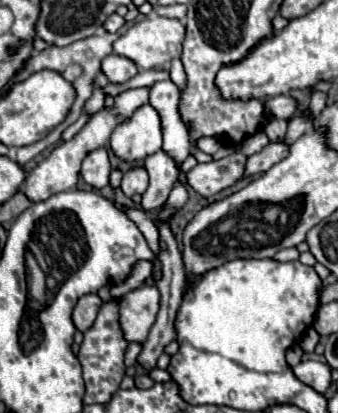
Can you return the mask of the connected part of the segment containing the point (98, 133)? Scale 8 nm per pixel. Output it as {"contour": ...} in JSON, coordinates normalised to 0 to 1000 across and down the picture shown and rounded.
{"contour":[[[438,213],[373,218],[373,223],[361,223],[355,232],[343,232],[331,266],[302,262],[296,271],[284,271],[284,276],[266,286],[266,295],[260,295],[207,344],[183,344],[178,354],[166,354],[166,358],[154,363],[154,373],[148,373],[136,387],[124,387],[124,392],[83,421],[77,450],[65,455],[65,470],[71,470],[89,489],[130,489],[130,484],[142,484],[148,475],[160,475],[160,470],[172,470],[172,465],[183,465],[183,460],[213,460],[213,455],[225,455],[231,431],[237,431],[237,397],[243,397],[243,387],[254,383],[254,373],[272,368],[272,363],[284,363],[284,358],[314,354],[320,339],[325,339],[331,315],[337,315],[361,291],[373,291],[402,262],[414,262],[414,257],[432,252],[432,247],[438,247]]]}

